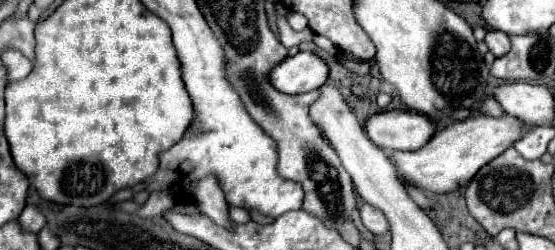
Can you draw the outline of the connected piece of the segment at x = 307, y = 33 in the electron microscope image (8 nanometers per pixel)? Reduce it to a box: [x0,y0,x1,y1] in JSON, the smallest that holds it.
[277,17,314,49]

